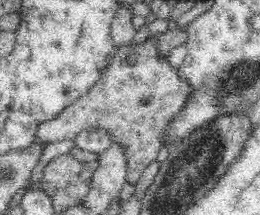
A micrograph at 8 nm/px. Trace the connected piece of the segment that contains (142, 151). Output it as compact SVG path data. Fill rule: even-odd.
M156 35L139 45L116 46L101 78L75 102L39 123L35 142L48 145L71 140L89 127L105 127L109 129L112 141L125 143L127 183L136 185L144 170L157 159L166 124L184 107L189 91L190 86L179 78L169 60L159 57ZM129 56L134 59L133 63L129 62Z

